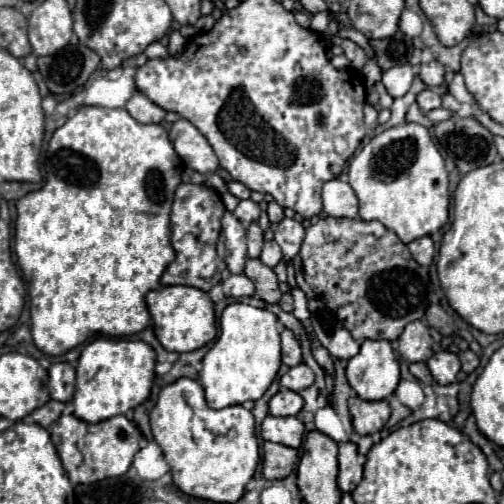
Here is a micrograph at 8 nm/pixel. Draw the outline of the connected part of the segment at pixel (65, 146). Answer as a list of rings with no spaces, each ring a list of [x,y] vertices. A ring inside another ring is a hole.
[[[80,107],[62,127],[58,127],[50,139],[48,145],[48,157],[44,161],[46,171],[46,183],[42,189],[32,191],[24,195],[16,203],[18,217],[14,222],[13,250],[18,267],[24,275],[28,295],[30,295],[30,330],[33,343],[36,347],[52,357],[64,355],[66,351],[74,349],[76,345],[82,345],[88,341],[90,335],[102,333],[102,335],[134,335],[144,331],[150,325],[150,313],[146,307],[146,293],[160,287],[160,275],[166,269],[168,263],[174,261],[174,249],[170,245],[170,209],[174,201],[174,191],[180,185],[180,173],[182,173],[182,161],[178,159],[178,153],[174,151],[174,145],[170,143],[168,131],[162,125],[142,125],[134,121],[126,109],[108,109],[108,107]]]

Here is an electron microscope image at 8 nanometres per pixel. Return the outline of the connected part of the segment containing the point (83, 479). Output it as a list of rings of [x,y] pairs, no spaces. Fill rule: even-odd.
[[[66,411],[52,425],[50,439],[54,439],[54,447],[58,447],[58,455],[72,483],[96,483],[108,477],[124,475],[140,449],[140,431],[124,415],[116,415],[100,423],[86,423]]]

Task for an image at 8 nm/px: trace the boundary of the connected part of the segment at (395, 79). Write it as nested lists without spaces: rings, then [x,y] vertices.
[[[410,63],[398,65],[382,75],[382,83],[392,97],[404,97],[412,85],[414,75],[416,75],[416,69]]]

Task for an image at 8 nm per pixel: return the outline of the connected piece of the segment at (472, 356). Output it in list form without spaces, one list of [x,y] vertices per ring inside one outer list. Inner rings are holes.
[[[470,349],[460,353],[460,361],[462,361],[462,371],[466,371],[466,373],[472,373],[478,367],[478,363],[480,363],[478,355],[474,351],[470,351]]]

